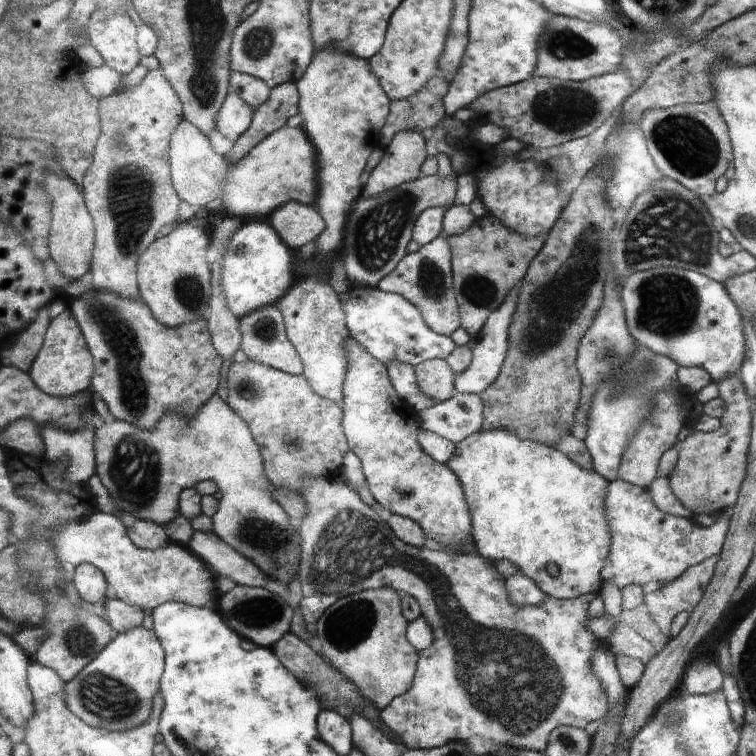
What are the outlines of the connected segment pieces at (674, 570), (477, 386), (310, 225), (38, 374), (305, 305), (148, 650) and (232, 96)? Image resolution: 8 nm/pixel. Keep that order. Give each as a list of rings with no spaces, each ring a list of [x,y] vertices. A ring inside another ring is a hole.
[[[622,479],[609,481],[605,500],[612,542],[601,576],[606,582],[614,582],[620,590],[629,585],[642,587],[649,582],[661,585],[674,582],[690,566],[719,555],[729,534],[730,510],[724,512],[714,524],[705,527],[693,519],[661,511],[653,503],[649,489]]]
[[[518,282],[518,286],[514,286],[514,290],[506,298],[506,302],[502,306],[498,306],[498,310],[495,310],[489,316],[489,320],[485,322],[484,328],[478,334],[476,346],[471,350],[472,362],[470,362],[470,366],[454,378],[454,390],[458,394],[474,393],[478,395],[482,390],[486,390],[499,375],[500,368],[506,359],[508,328],[510,328],[510,322],[512,322],[512,314],[516,312],[516,300],[518,300],[520,286],[521,282]]]
[[[286,202],[268,220],[286,244],[296,250],[307,242],[316,241],[324,230],[322,216],[305,203]]]
[[[70,308],[53,319],[54,326],[49,326],[50,334],[45,334],[46,346],[42,345],[42,354],[38,354],[30,373],[38,386],[49,395],[67,397],[89,389],[94,372],[94,358]]]
[[[299,278],[276,304],[285,317],[289,341],[304,363],[304,375],[316,394],[339,405],[344,400],[344,380],[348,370],[346,340],[351,337],[339,298],[330,283],[315,278]]]
[[[140,624],[132,630],[126,630],[126,632],[120,632],[116,634],[113,642],[110,642],[110,645],[106,646],[105,650],[102,650],[102,653],[97,657],[93,662],[90,662],[90,665],[86,666],[85,669],[81,671],[82,674],[78,674],[78,678],[74,682],[66,683],[66,702],[70,702],[70,710],[74,710],[74,714],[78,714],[80,719],[84,720],[86,724],[90,726],[100,726],[104,730],[116,730],[116,732],[122,732],[122,730],[130,730],[130,728],[136,728],[140,724],[144,724],[148,718],[150,718],[150,712],[152,712],[152,698],[158,694],[161,690],[161,677],[165,669],[165,650],[161,645],[160,640],[157,638],[157,635],[153,630],[146,630]]]
[[[230,92],[221,106],[215,126],[222,136],[235,142],[249,128],[252,124],[252,110],[248,108],[248,105],[249,103],[241,95]]]

